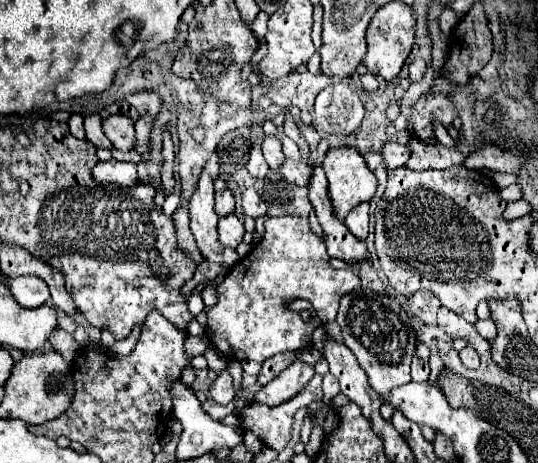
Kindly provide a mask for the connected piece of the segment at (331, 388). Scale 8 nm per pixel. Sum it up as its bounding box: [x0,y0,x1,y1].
[322,372,340,404]

